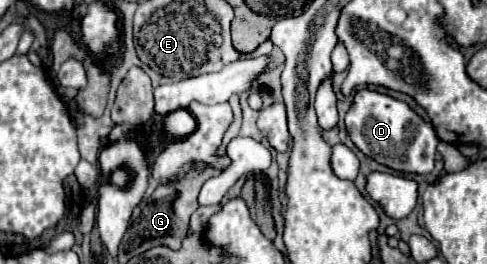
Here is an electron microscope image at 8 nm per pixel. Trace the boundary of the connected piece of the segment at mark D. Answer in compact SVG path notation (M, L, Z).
M363 87L355 93L355 101L345 115L345 125L351 141L377 163L413 175L427 175L433 171L439 137L433 125L423 121L415 111L411 111L407 103Z

